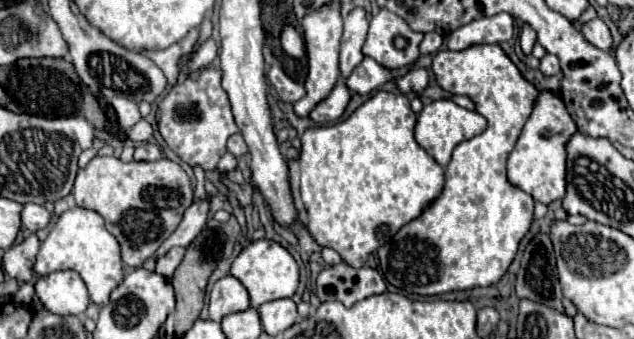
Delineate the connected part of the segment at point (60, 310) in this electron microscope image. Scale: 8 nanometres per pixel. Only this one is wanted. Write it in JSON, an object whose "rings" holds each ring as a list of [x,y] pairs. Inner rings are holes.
{"rings":[[[56,271],[38,277],[36,297],[56,315],[82,315],[90,305],[90,295],[82,277],[74,271]]]}

